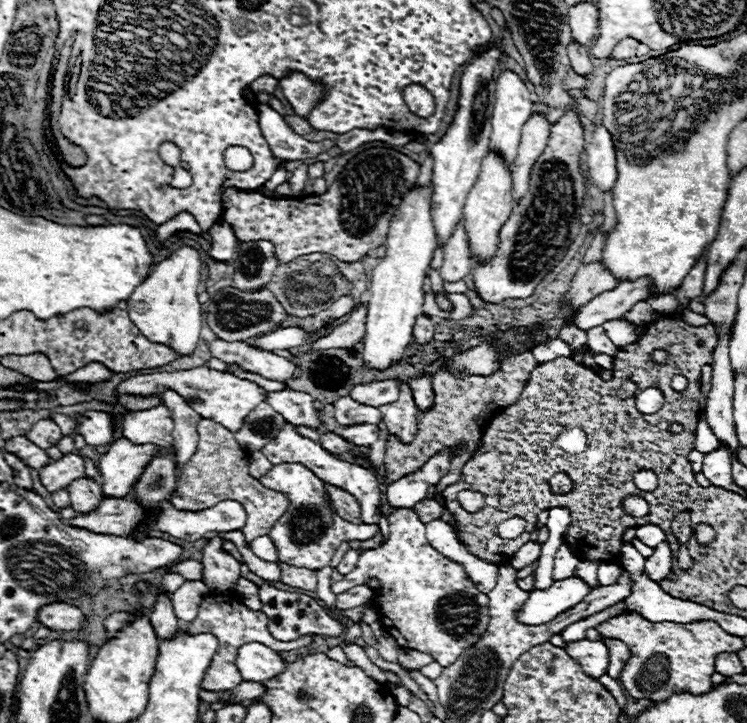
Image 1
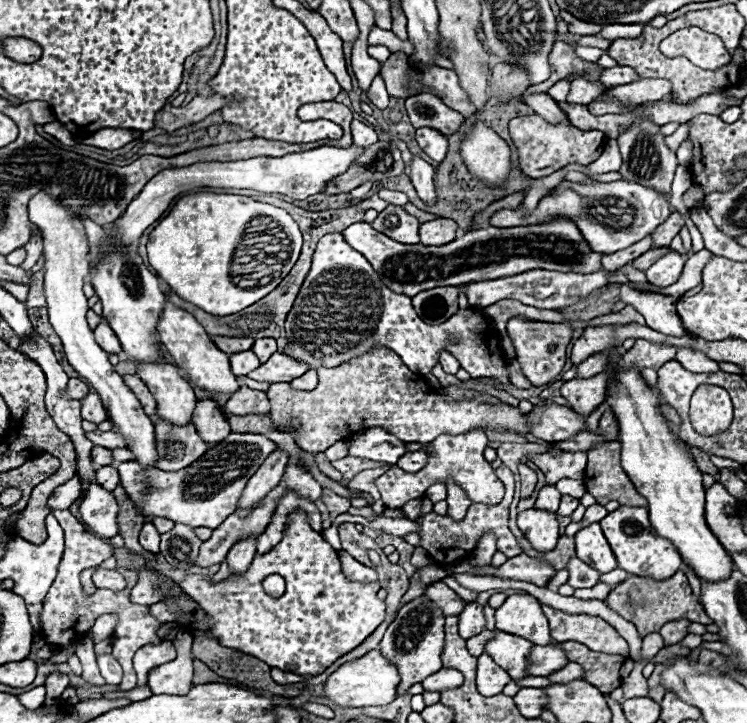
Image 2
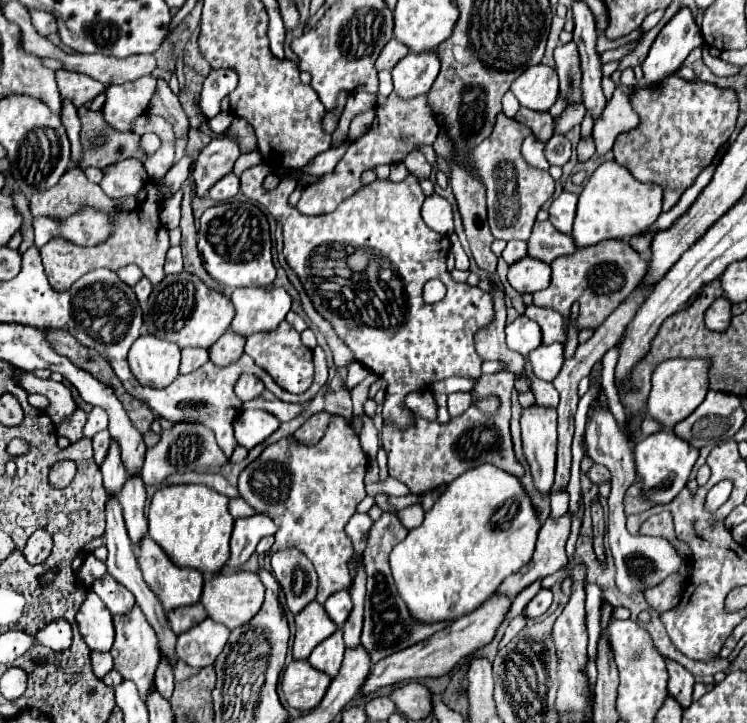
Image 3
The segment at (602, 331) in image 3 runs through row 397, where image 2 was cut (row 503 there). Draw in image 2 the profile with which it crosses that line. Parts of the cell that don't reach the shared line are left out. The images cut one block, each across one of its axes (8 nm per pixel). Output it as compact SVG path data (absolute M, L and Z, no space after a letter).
M562 496L560 508L558 508L556 514L558 514L558 516L570 516L570 514L576 510L578 502L580 502L580 500L576 500L576 498L572 498L572 496Z

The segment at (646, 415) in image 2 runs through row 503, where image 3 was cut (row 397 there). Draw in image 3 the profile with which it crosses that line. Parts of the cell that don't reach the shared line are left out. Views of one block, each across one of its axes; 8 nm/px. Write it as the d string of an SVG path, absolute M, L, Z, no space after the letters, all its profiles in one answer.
M674 358L662 362L652 374L652 390L646 404L646 414L660 422L664 430L672 430L678 422L688 418L704 400L708 392L708 362Z

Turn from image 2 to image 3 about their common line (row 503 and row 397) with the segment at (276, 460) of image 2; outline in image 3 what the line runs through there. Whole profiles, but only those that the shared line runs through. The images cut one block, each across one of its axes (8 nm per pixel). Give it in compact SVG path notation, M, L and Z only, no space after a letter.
M242 374L240 380L236 382L236 396L242 400L242 402L248 402L248 400L254 400L258 398L260 394L264 392L264 382L252 374Z

